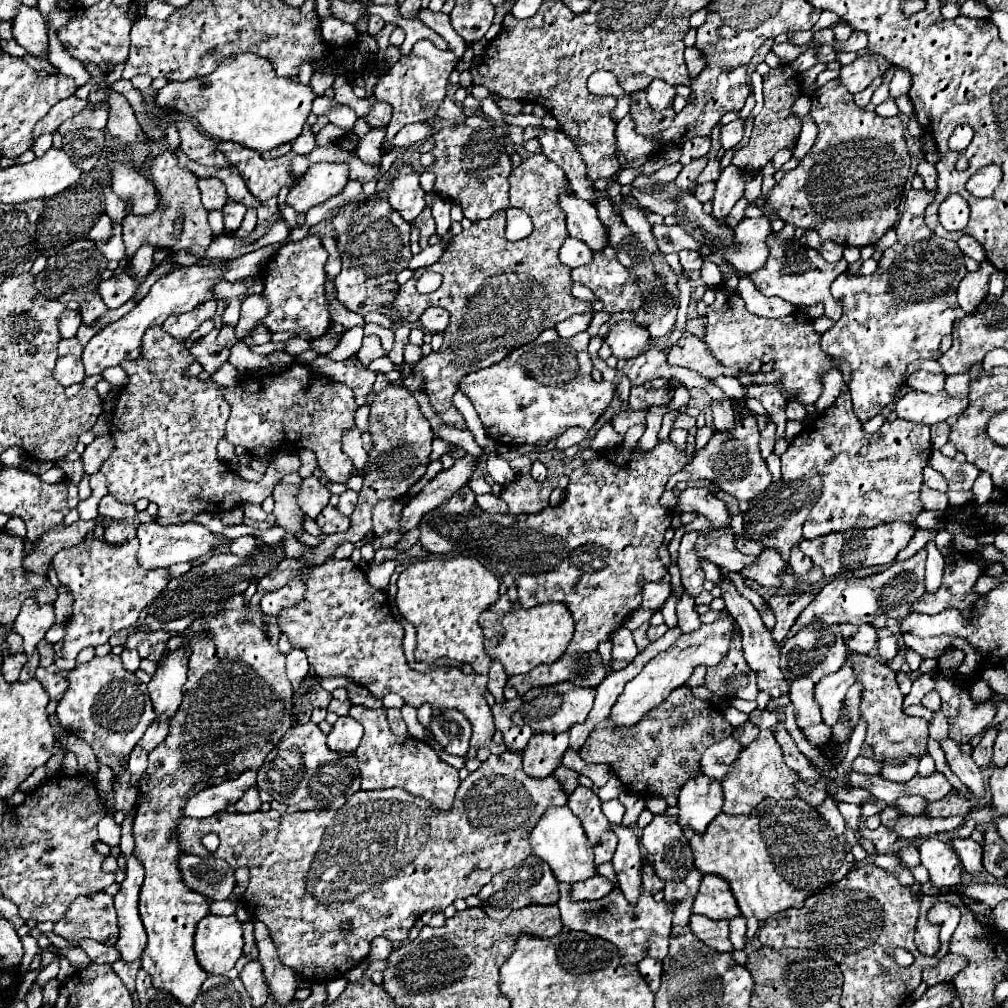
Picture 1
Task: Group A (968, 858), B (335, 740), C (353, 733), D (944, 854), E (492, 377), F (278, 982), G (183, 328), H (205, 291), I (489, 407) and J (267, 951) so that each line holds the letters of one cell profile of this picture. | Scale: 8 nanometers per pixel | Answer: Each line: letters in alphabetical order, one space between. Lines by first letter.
A
B C
D
E I
F J
G
H

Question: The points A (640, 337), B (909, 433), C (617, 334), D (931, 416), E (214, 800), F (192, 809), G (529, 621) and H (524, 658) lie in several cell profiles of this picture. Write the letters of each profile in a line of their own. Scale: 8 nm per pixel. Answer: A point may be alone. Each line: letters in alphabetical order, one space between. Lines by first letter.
A C
B
D
E F
G H

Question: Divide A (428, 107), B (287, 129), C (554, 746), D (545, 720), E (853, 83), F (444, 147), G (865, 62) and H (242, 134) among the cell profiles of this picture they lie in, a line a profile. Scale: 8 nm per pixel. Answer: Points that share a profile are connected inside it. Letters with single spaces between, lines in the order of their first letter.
A
B H
C
D
E G
F

